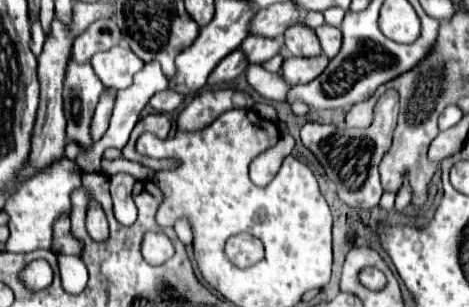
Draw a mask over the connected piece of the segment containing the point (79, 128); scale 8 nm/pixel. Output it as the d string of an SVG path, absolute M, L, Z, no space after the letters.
M68 59L64 77L64 115L68 119L68 137L78 141L84 149L92 145L90 121L104 85L96 77L90 63L76 63Z

